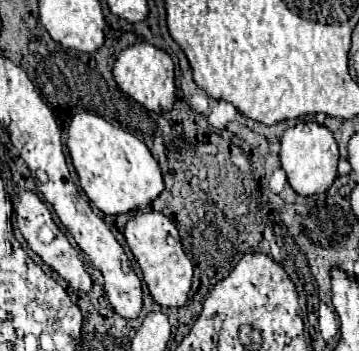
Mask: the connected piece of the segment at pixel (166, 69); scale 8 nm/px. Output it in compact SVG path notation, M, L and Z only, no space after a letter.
M139 43L121 51L113 67L113 77L117 85L143 107L155 113L167 113L173 109L173 103L175 103L175 73L173 71L175 71L173 61L163 49L157 49L149 43Z

